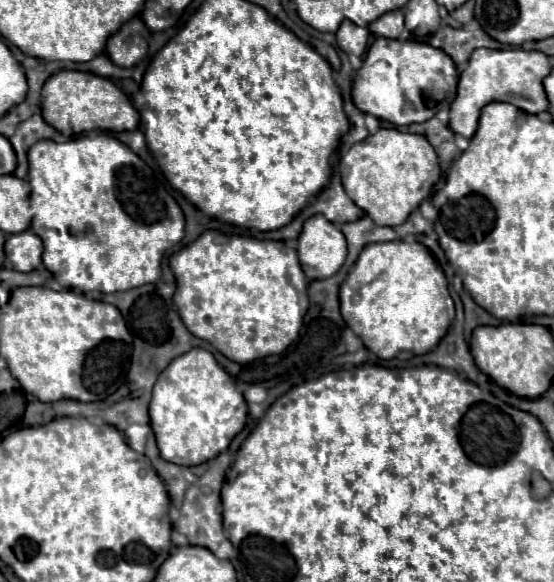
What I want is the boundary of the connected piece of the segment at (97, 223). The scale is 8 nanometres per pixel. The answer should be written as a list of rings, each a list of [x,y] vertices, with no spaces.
[[[83,135],[67,143],[35,143],[28,151],[28,162],[25,181],[31,185],[31,229],[41,235],[43,265],[63,287],[83,293],[115,293],[161,279],[163,255],[183,239],[185,219],[177,201],[153,179],[153,171],[143,159],[115,137]]]

